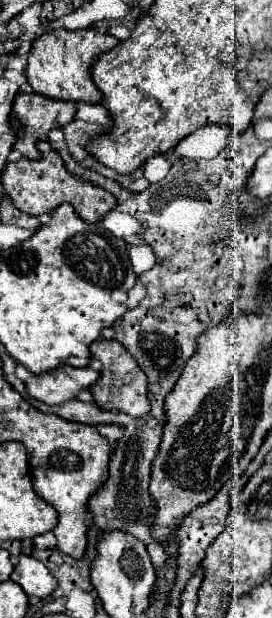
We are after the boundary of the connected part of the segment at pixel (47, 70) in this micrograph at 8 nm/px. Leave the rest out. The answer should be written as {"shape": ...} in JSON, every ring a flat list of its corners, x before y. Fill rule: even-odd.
{"shape":[[50,29,32,41,32,49,26,65,26,79,32,85,34,93,62,99,62,101,100,101,100,91,96,89,90,77,90,65,96,55,102,55,118,45,118,39,110,33,100,33,92,29]]}

